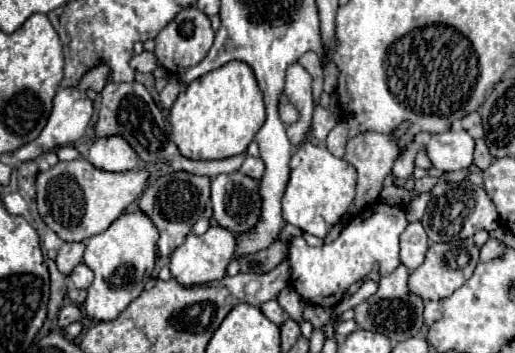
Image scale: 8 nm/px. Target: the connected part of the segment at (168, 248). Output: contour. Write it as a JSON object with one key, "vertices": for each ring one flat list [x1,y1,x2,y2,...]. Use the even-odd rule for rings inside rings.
{"vertices":[[179,171,179,173,161,175,143,191,139,199,139,209,145,215,149,215,159,229,159,241,157,241,159,255,171,255,185,241,195,221,203,217,203,211,209,203,209,187,211,187,209,177,199,177]]}

